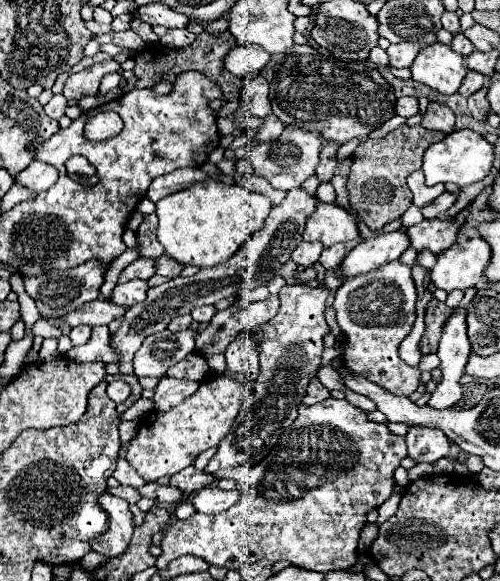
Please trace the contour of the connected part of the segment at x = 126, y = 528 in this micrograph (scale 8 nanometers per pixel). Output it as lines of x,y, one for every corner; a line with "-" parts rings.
104,492
98,498
100,506
108,514
108,530
100,534
98,538
90,540
92,552
98,552
102,556
118,556
126,550
130,538
132,538
132,512
128,510
128,502
122,498
116,498
108,492

